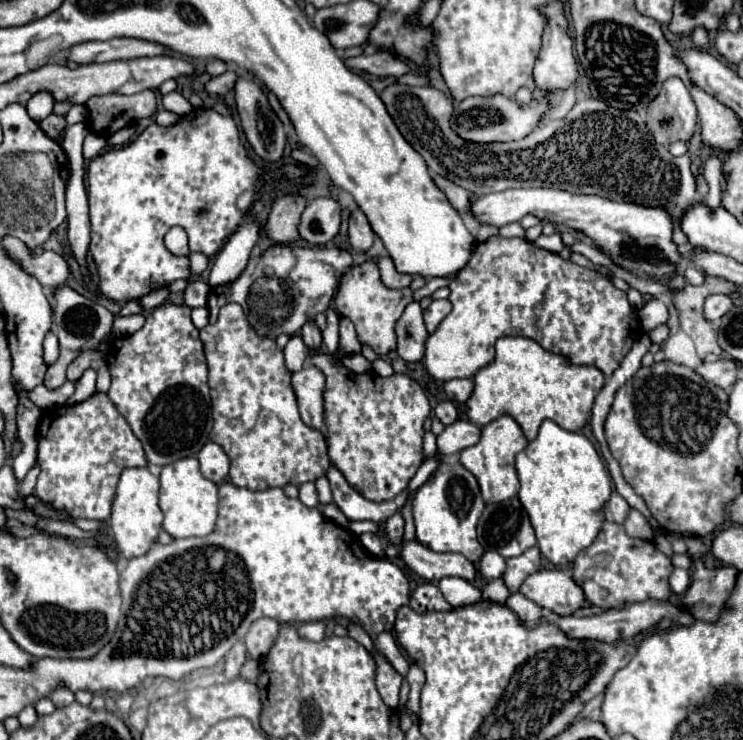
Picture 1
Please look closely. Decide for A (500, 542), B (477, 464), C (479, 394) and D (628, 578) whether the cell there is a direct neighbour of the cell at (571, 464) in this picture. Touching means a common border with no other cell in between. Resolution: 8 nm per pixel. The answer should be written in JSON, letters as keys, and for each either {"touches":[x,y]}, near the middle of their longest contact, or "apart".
{"A":{"touches":[528,518]},"B":{"touches":[516,469]},"C":{"touches":[557,425]},"D":{"touches":[588,545]}}

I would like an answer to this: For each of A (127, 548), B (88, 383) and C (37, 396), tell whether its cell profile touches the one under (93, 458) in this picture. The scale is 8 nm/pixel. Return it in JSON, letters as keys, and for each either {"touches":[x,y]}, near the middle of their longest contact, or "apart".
{"A":{"touches":[117,486]},"B":{"touches":[81,401]},"C":{"touches":[54,407]}}

